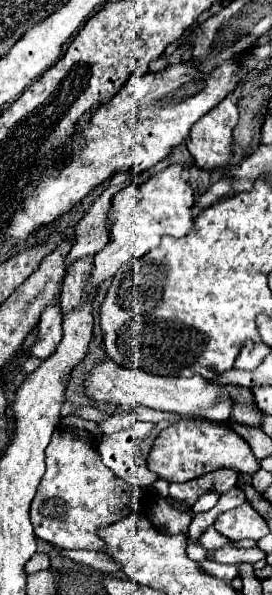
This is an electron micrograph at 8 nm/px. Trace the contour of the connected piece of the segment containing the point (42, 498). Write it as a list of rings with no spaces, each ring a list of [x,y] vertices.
[[[58,426],[46,448],[46,474],[40,480],[30,508],[34,534],[62,550],[102,552],[106,546],[96,534],[100,526],[110,526],[130,512],[138,512],[134,490],[128,482],[122,482],[122,478],[110,474],[110,468],[98,458],[94,440],[86,440],[70,428]]]

